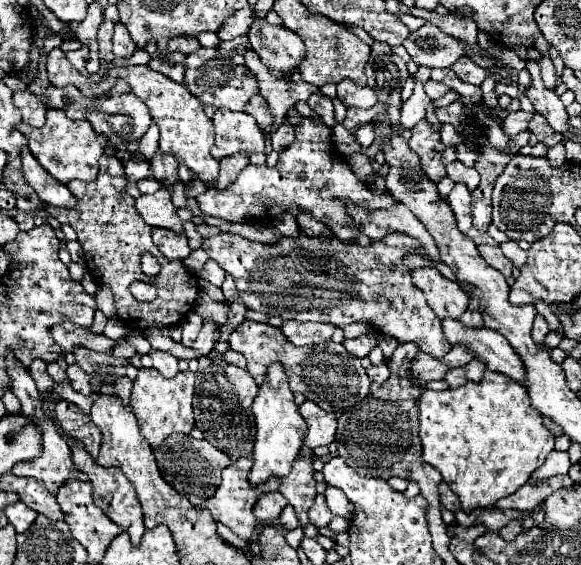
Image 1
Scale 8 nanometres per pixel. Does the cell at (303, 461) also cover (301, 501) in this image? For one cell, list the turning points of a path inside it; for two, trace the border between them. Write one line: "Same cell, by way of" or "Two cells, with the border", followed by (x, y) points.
Same cell, by way of (300, 501)

